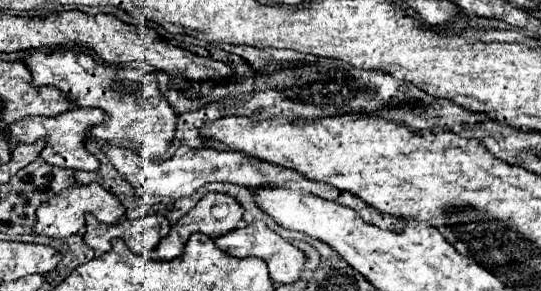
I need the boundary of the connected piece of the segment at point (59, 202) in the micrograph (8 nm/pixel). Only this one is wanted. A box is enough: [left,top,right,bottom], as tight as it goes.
[33,183,125,237]

